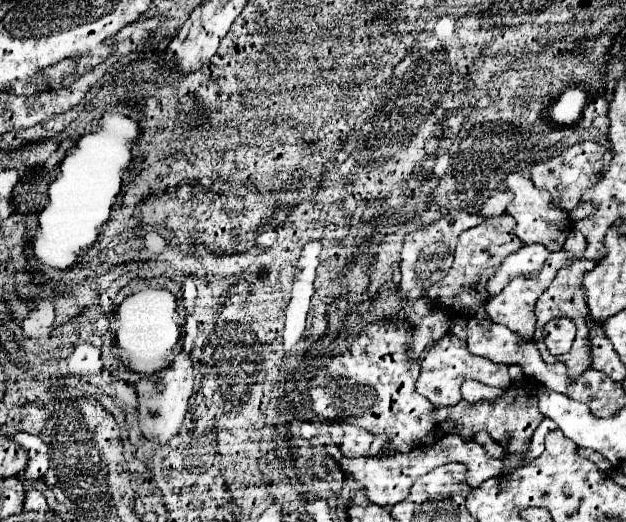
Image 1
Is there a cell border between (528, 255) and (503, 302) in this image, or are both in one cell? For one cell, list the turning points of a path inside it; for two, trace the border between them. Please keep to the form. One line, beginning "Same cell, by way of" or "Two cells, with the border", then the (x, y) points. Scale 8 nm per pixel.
Two cells, with the border (491, 296), (501, 293), (502, 289), (512, 279), (537, 275), (542, 270), (543, 264), (546, 263), (551, 252)

